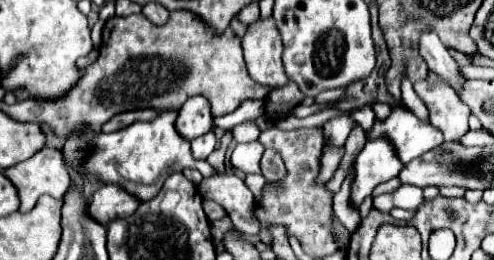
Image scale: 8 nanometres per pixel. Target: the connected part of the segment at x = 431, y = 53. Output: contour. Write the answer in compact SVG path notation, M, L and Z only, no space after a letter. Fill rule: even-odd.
M425 32L421 36L421 42L419 42L419 52L425 58L427 66L431 68L431 72L435 72L443 80L447 80L457 92L463 90L465 78L463 78L463 74L459 70L459 64L451 58L451 54L441 44L441 40L437 38L437 34Z

